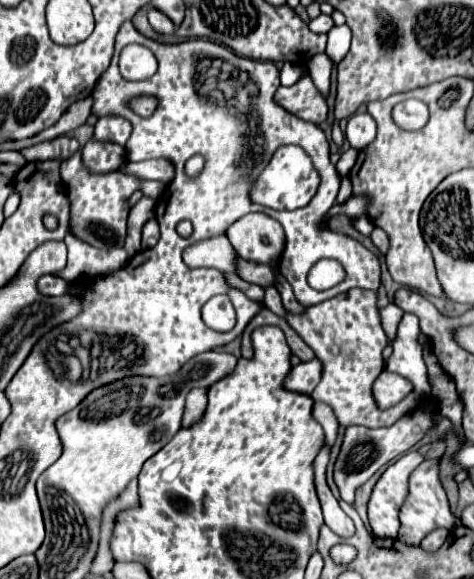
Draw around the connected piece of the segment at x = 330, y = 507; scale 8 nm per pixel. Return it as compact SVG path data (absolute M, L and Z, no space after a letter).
M324 441L320 453L314 459L314 475L316 475L316 491L322 503L322 511L324 511L324 519L326 525L334 531L340 533L340 537L350 537L354 533L354 521L340 509L336 497L332 495L328 483L326 483L326 465L328 465L328 443Z

